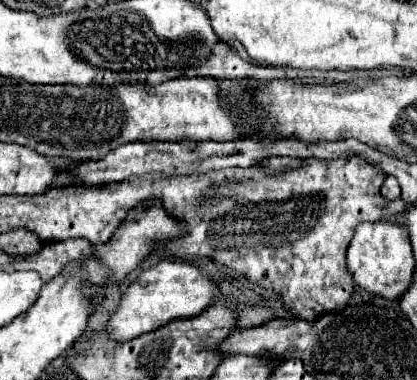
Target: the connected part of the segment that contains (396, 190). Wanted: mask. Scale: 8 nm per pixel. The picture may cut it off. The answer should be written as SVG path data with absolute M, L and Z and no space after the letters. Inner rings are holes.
M389 175L389 177L385 179L381 187L381 194L389 201L399 199L399 195L401 195L401 188L397 179L393 177L393 175Z

